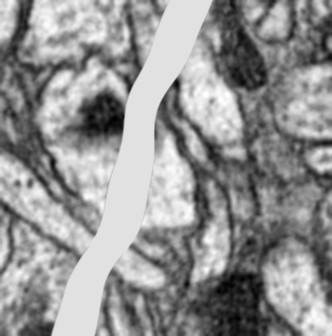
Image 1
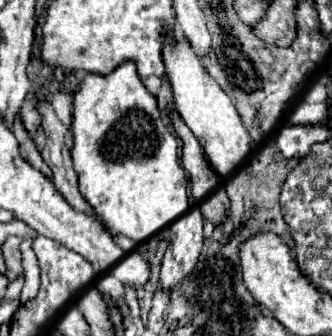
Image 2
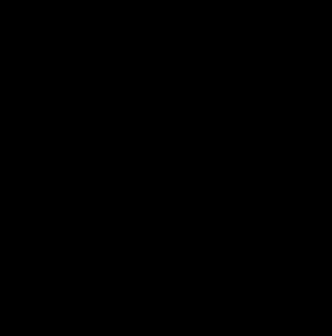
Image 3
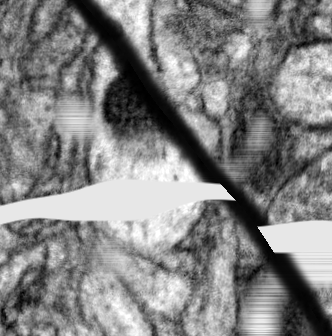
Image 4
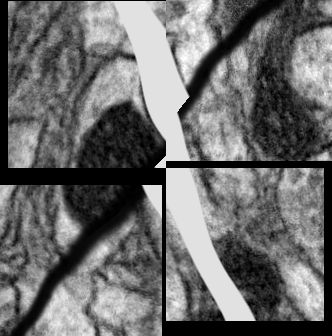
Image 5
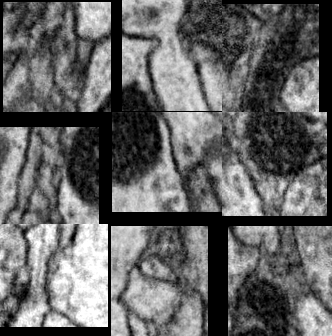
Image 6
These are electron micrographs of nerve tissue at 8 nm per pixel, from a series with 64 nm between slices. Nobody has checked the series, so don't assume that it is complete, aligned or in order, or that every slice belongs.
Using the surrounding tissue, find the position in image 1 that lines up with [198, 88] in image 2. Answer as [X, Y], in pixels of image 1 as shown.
[204, 84]

